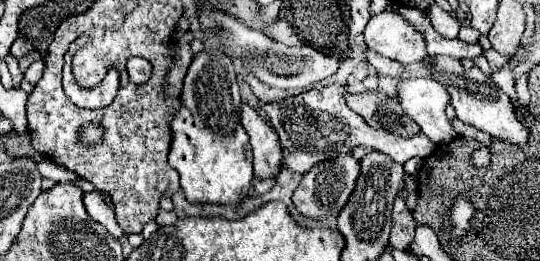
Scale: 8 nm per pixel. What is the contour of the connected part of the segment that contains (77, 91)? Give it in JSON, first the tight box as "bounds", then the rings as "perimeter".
{"bounds":[64,36,120,108],"perimeter":[[[79,36],[74,42],[72,42],[68,48],[68,51],[64,57],[64,92],[66,96],[80,108],[104,108],[108,104],[114,102],[116,94],[118,94],[118,88],[120,88],[120,74],[118,70],[112,66],[106,74],[106,78],[102,80],[100,86],[92,88],[92,90],[84,90],[80,88],[74,79],[71,62],[72,56],[84,44],[90,42],[90,36]]]}

